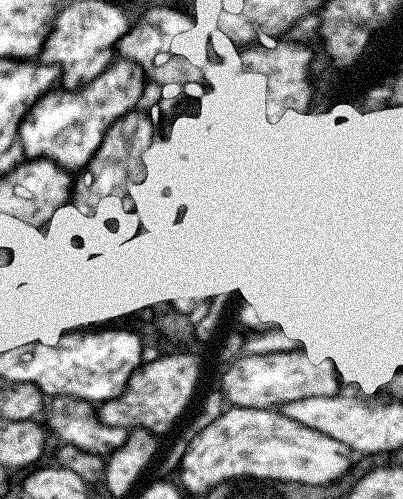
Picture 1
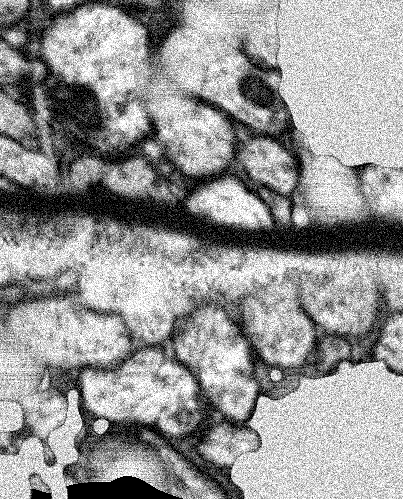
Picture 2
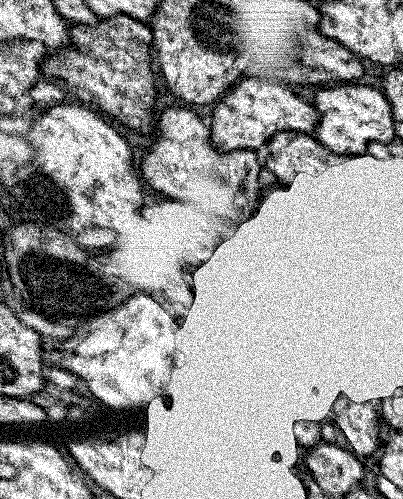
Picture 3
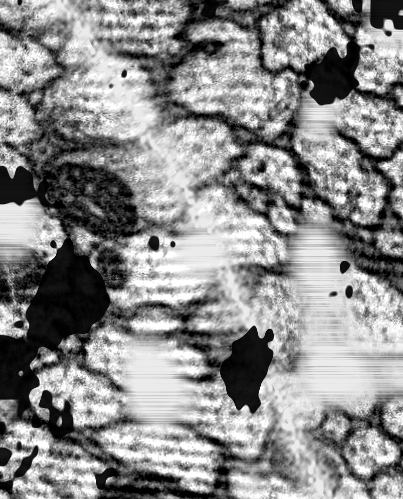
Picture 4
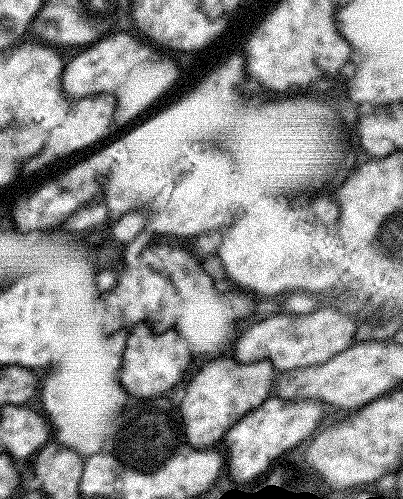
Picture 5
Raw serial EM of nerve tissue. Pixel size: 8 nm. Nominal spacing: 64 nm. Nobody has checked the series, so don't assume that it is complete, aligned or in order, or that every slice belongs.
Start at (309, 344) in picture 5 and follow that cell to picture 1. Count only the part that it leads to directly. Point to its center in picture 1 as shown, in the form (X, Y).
(258, 381)

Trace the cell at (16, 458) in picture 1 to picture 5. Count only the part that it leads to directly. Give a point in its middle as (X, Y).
(25, 430)

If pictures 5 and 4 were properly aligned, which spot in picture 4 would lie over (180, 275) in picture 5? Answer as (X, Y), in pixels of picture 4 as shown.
(279, 315)

